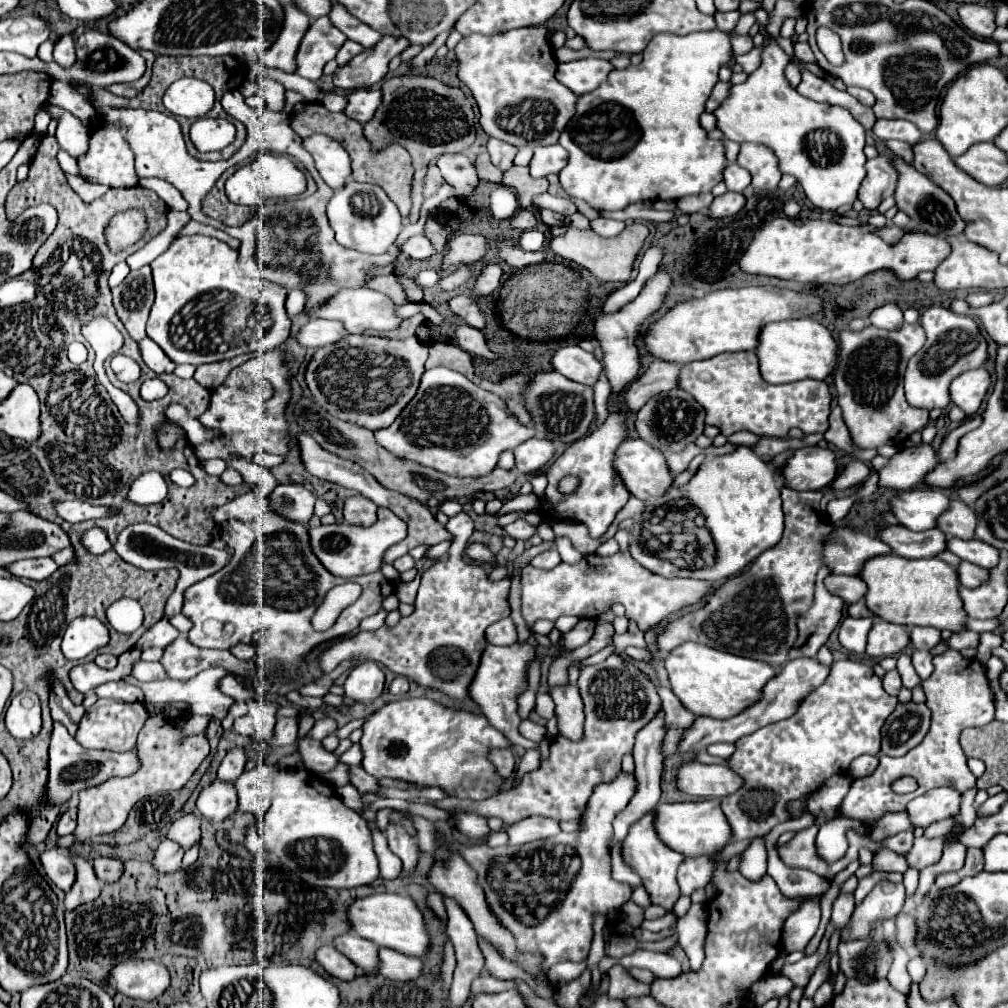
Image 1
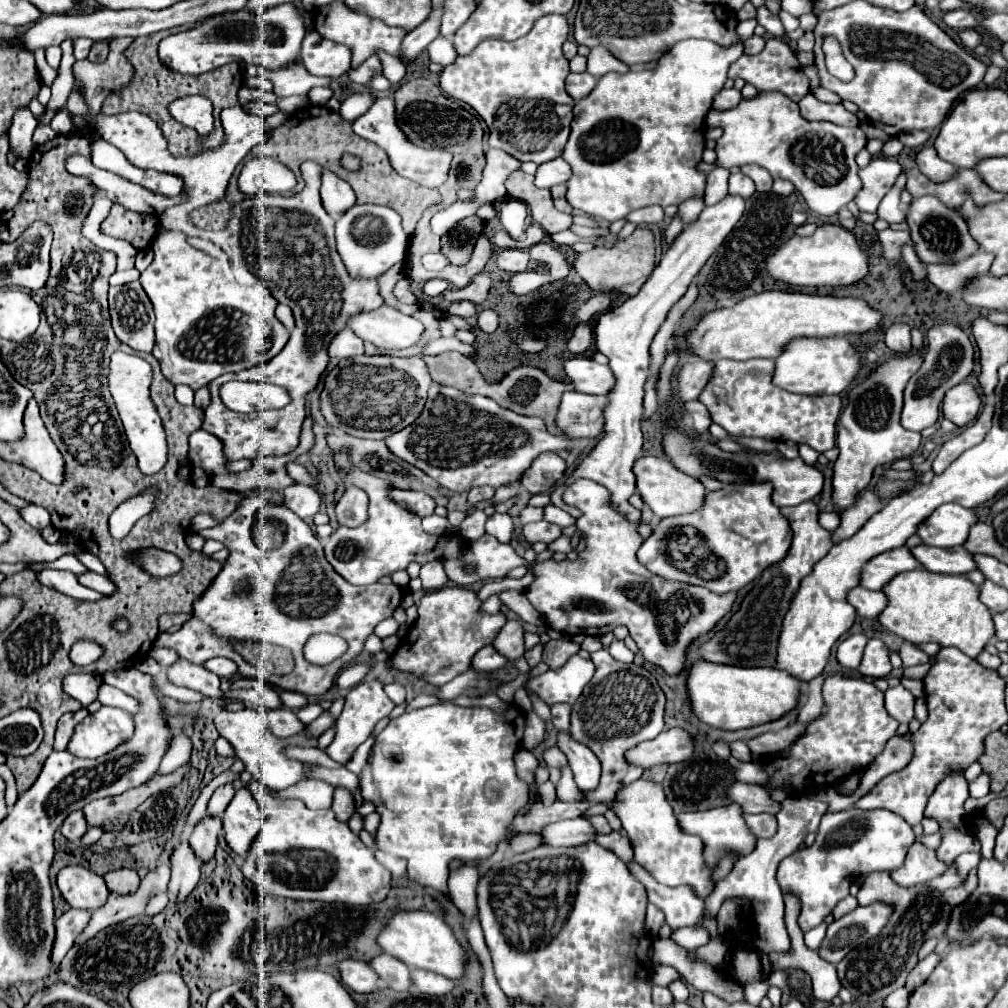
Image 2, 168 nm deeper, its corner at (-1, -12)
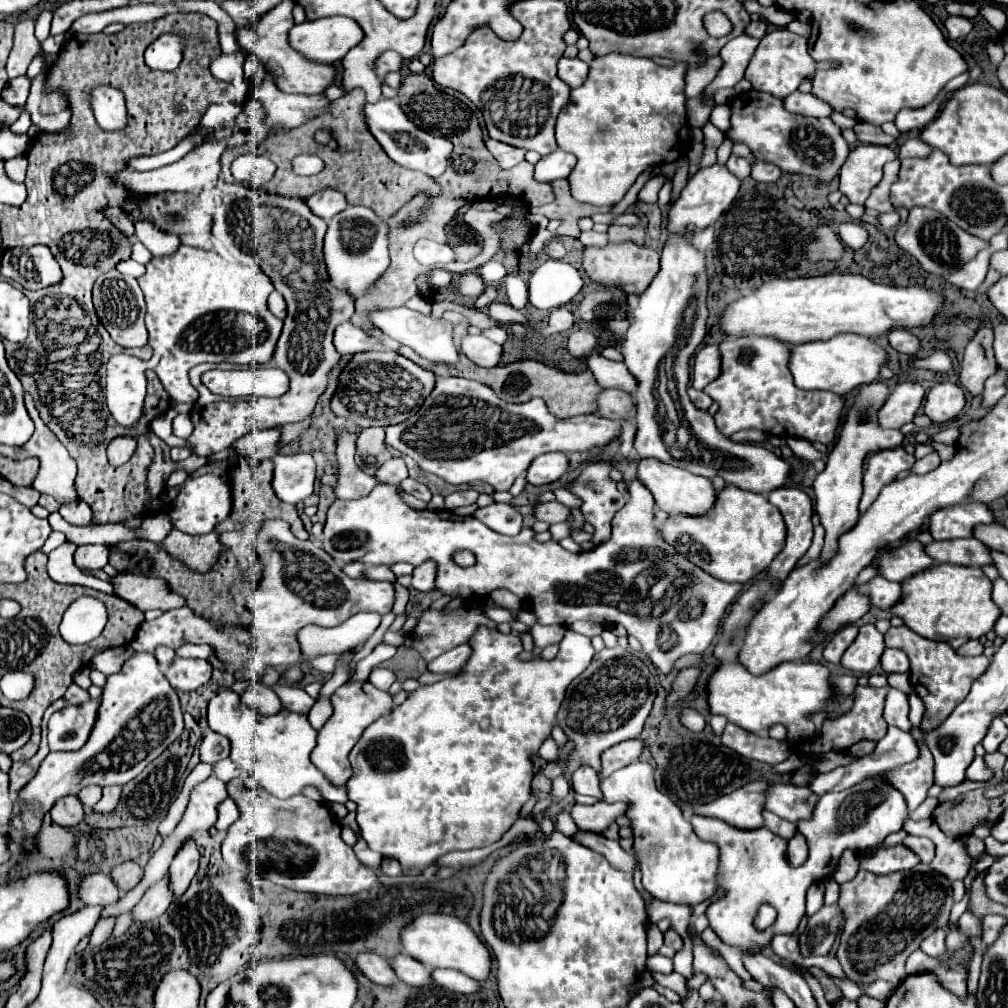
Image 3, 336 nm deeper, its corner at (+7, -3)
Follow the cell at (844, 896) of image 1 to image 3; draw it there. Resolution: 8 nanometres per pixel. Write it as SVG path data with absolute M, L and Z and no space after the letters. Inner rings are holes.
M831 877L829 881L827 881L827 889L825 889L825 905L833 905L833 903L837 903L837 897L839 895L839 885L837 885L837 881Z

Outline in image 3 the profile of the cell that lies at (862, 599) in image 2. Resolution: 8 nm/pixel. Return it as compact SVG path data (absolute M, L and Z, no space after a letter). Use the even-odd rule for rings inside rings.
M875 577L875 581L863 585L861 591L871 597L875 607L891 609L901 597L901 583L893 583L893 581L887 581L883 577Z

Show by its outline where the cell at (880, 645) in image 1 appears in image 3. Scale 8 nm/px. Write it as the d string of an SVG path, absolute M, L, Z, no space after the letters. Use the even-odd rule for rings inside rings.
M863 625L859 629L857 639L843 653L841 665L849 671L873 673L879 667L879 659L883 651L885 651L883 633L879 633L875 625Z

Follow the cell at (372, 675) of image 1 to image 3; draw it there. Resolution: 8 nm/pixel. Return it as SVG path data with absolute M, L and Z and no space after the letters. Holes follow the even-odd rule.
M357 681L357 683L341 685L331 695L331 703L333 703L335 713L319 731L317 745L311 753L311 761L319 771L323 771L323 775L333 785L345 785L347 779L351 777L351 765L349 765L347 757L349 757L353 745L359 741L359 737L367 725L371 725L375 719L379 719L381 715L387 715L393 709L393 699L389 697L389 693L375 689L375 685L371 685L369 681Z

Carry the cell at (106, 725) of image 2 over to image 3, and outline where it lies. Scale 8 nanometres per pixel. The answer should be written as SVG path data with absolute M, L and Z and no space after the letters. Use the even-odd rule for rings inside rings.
M99 701L65 707L49 719L49 749L51 751L77 751L83 747L95 723Z

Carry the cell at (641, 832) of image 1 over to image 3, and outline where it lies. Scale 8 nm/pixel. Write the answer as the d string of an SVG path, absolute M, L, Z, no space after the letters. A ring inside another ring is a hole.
M643 761L615 771L611 777L601 781L601 791L607 803L627 801L631 805L629 819L635 829L633 849L639 855L643 871L643 887L659 901L697 905L717 895L717 869L719 869L719 847L717 843L703 841L695 835L691 823L683 817L681 809L673 803L666 792L657 791L653 779L653 767Z

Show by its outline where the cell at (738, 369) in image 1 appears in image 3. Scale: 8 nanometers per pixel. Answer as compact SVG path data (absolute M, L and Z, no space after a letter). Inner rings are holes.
M729 337L721 345L721 377L707 385L705 393L719 403L715 423L719 433L731 437L741 429L761 429L769 435L801 437L825 445L837 439L837 429L845 413L845 401L831 391L803 391L795 387L789 371L791 345L777 337Z

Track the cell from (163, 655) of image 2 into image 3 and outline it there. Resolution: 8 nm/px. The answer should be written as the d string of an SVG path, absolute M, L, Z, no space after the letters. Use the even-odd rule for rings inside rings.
M159 647L159 649L155 651L155 657L157 657L161 669L167 669L167 667L171 665L171 661L175 659L175 651L173 651L173 649L167 649L167 647Z

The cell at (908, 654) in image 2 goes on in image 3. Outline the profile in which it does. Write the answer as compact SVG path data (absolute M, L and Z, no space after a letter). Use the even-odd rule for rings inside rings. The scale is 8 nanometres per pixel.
M885 649L881 669L885 673L909 673L909 659L901 649Z

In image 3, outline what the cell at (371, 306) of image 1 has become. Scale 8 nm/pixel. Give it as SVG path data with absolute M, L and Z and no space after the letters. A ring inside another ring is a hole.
M407 307L373 311L369 317L371 317L373 325L379 327L385 335L389 335L391 339L395 339L401 345L411 347L415 353L419 353L427 361L447 363L447 365L453 365L453 363L459 361L459 349L453 341L453 323L449 323L445 319L435 319L431 315L421 315L421 313L417 313L413 309L407 309Z

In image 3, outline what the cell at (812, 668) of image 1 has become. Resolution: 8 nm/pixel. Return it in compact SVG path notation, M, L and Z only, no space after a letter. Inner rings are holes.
M629 739L623 743L617 743L613 747L609 747L603 755L601 755L601 771L599 771L599 779L609 777L613 771L633 763L635 759L639 759L641 751L643 751L643 743L637 739Z

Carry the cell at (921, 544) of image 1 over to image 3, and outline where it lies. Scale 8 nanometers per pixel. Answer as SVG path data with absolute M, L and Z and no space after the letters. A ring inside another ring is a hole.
M975 537L955 539L955 541L933 541L925 549L927 549L927 555L933 557L937 563L971 565L971 567L993 565L991 549Z

